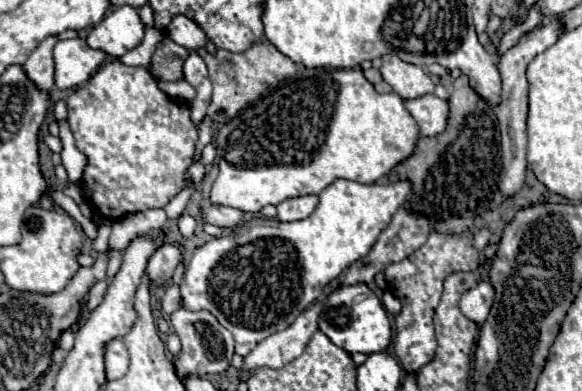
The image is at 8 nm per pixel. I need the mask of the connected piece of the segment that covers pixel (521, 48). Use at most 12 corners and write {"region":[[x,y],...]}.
{"region":[[561,18],[535,26],[499,58],[495,106],[503,146],[501,190],[527,168],[527,64],[565,34]]}

